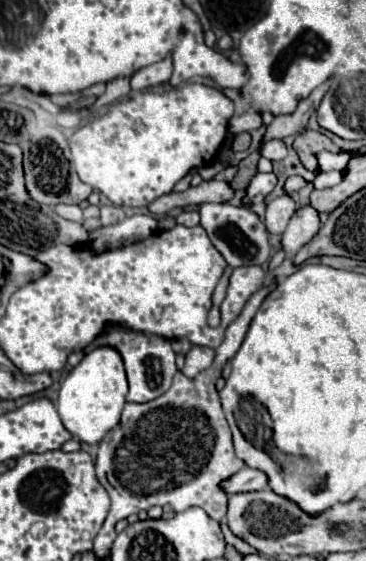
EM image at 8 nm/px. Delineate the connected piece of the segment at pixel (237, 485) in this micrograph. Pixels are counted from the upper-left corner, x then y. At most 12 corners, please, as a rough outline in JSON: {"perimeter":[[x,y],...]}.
{"perimeter":[[251,467],[221,481],[227,495],[261,491],[267,475]]}

